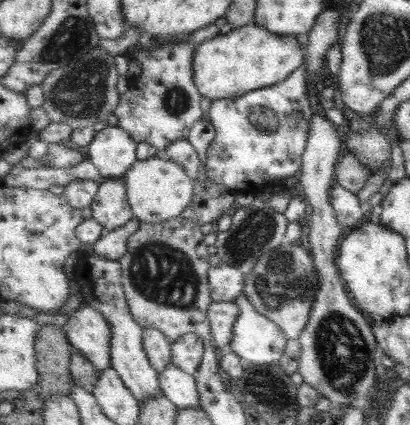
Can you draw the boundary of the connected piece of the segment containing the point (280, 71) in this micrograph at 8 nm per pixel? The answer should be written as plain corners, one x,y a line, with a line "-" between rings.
251,23
232,29
225,35
217,34
195,47
194,78
202,96
211,101
231,99
237,96
273,86
289,77
303,61
303,53
296,38
291,35
275,35
259,24

